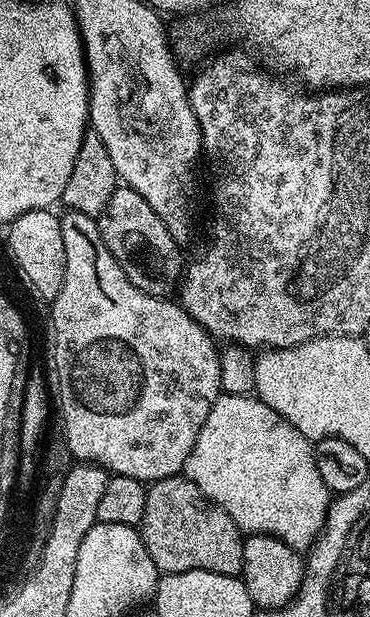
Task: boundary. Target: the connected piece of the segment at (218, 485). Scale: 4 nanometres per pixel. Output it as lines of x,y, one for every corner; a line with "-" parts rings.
231,393
217,397
217,400
211,406
211,414
207,414
207,422
203,422
203,426
195,438
195,446
187,458
183,472
184,475
195,482
195,486
199,486
201,493
210,502
220,506
232,518
235,526
240,528
242,533
251,536
274,536
283,542
287,542
287,546
291,546
299,553
304,553
312,548
314,542
317,541
317,537
321,535
321,528
325,525
325,512
329,509
331,493
323,482
323,478
319,478
319,470
315,466
315,458
313,457
313,444
306,436
299,434
299,430
295,430
295,426
291,426
291,422
287,422
282,416
275,414
275,410
271,410
271,406
267,406
264,402
258,400
256,395

